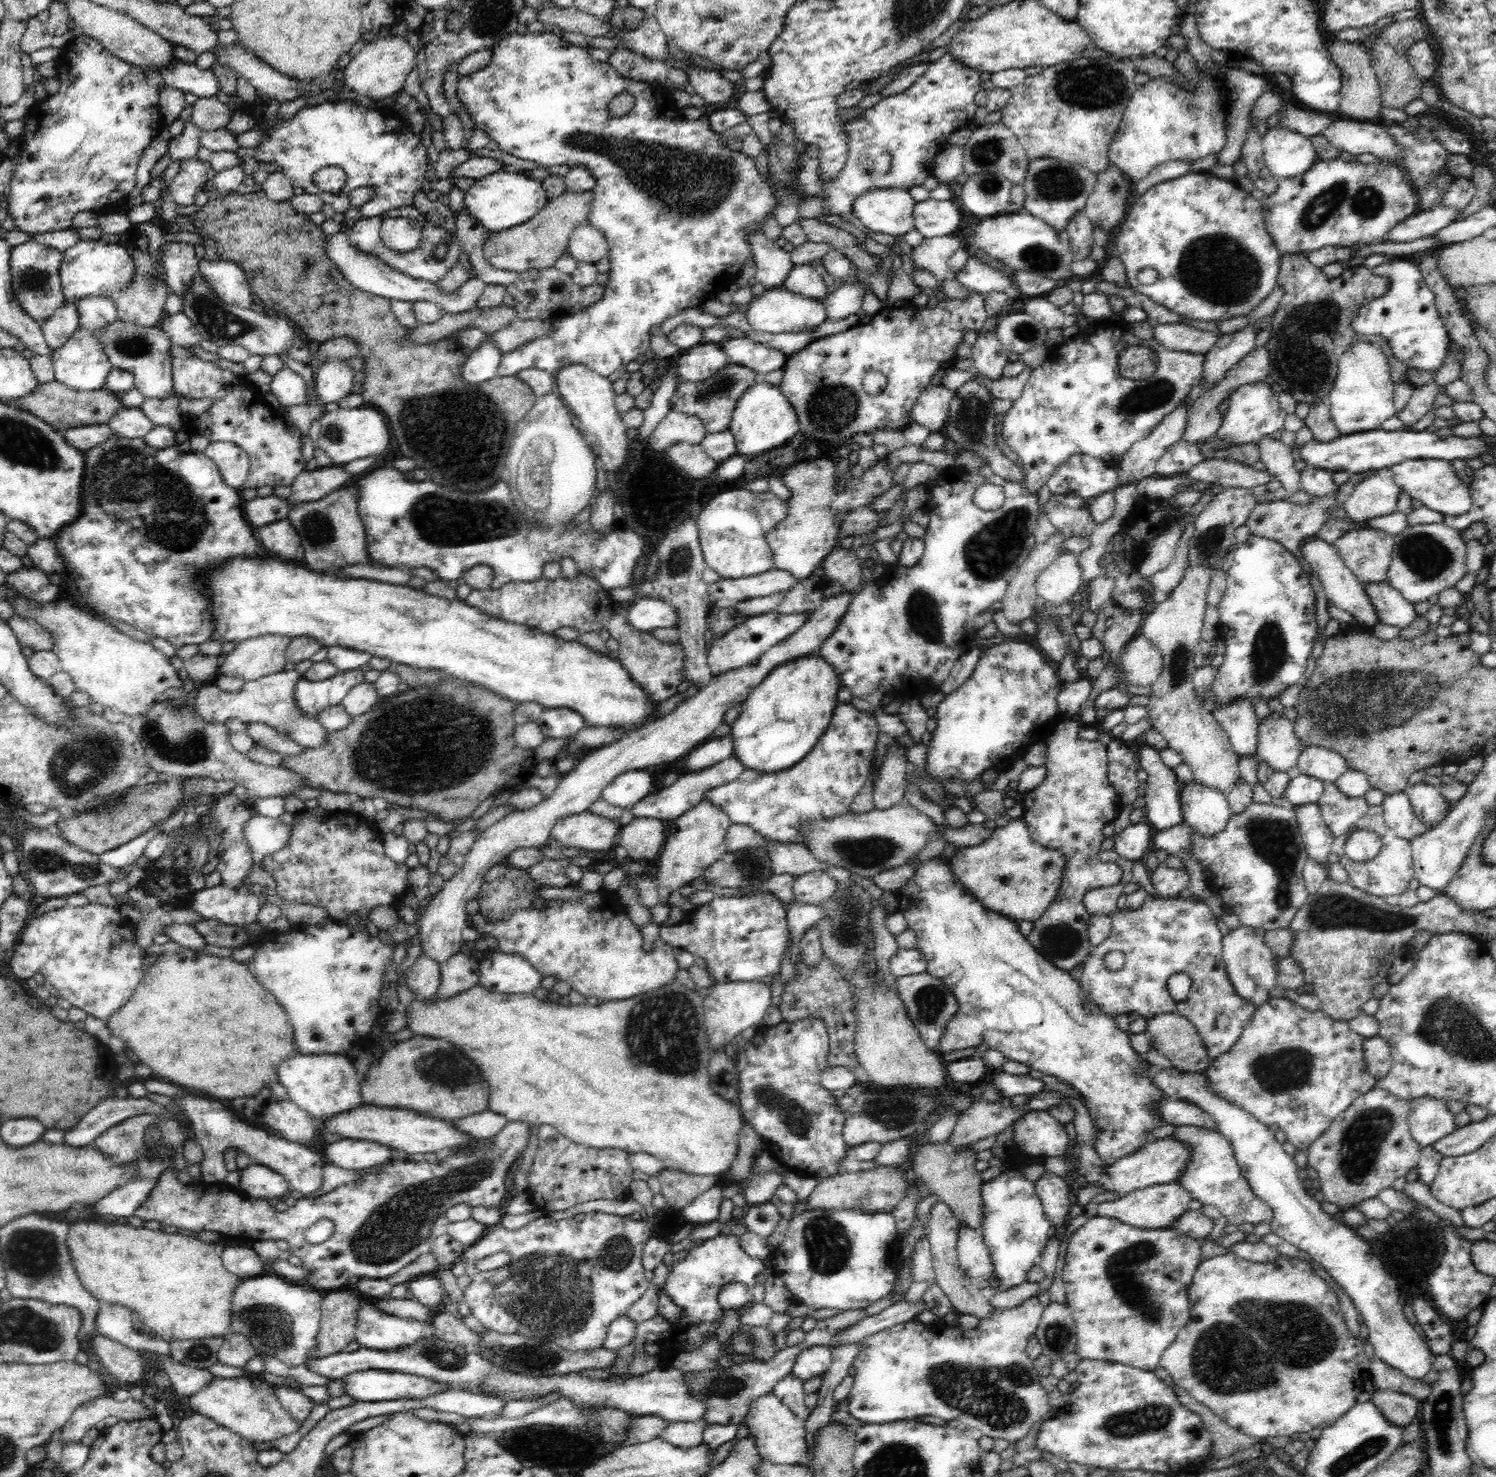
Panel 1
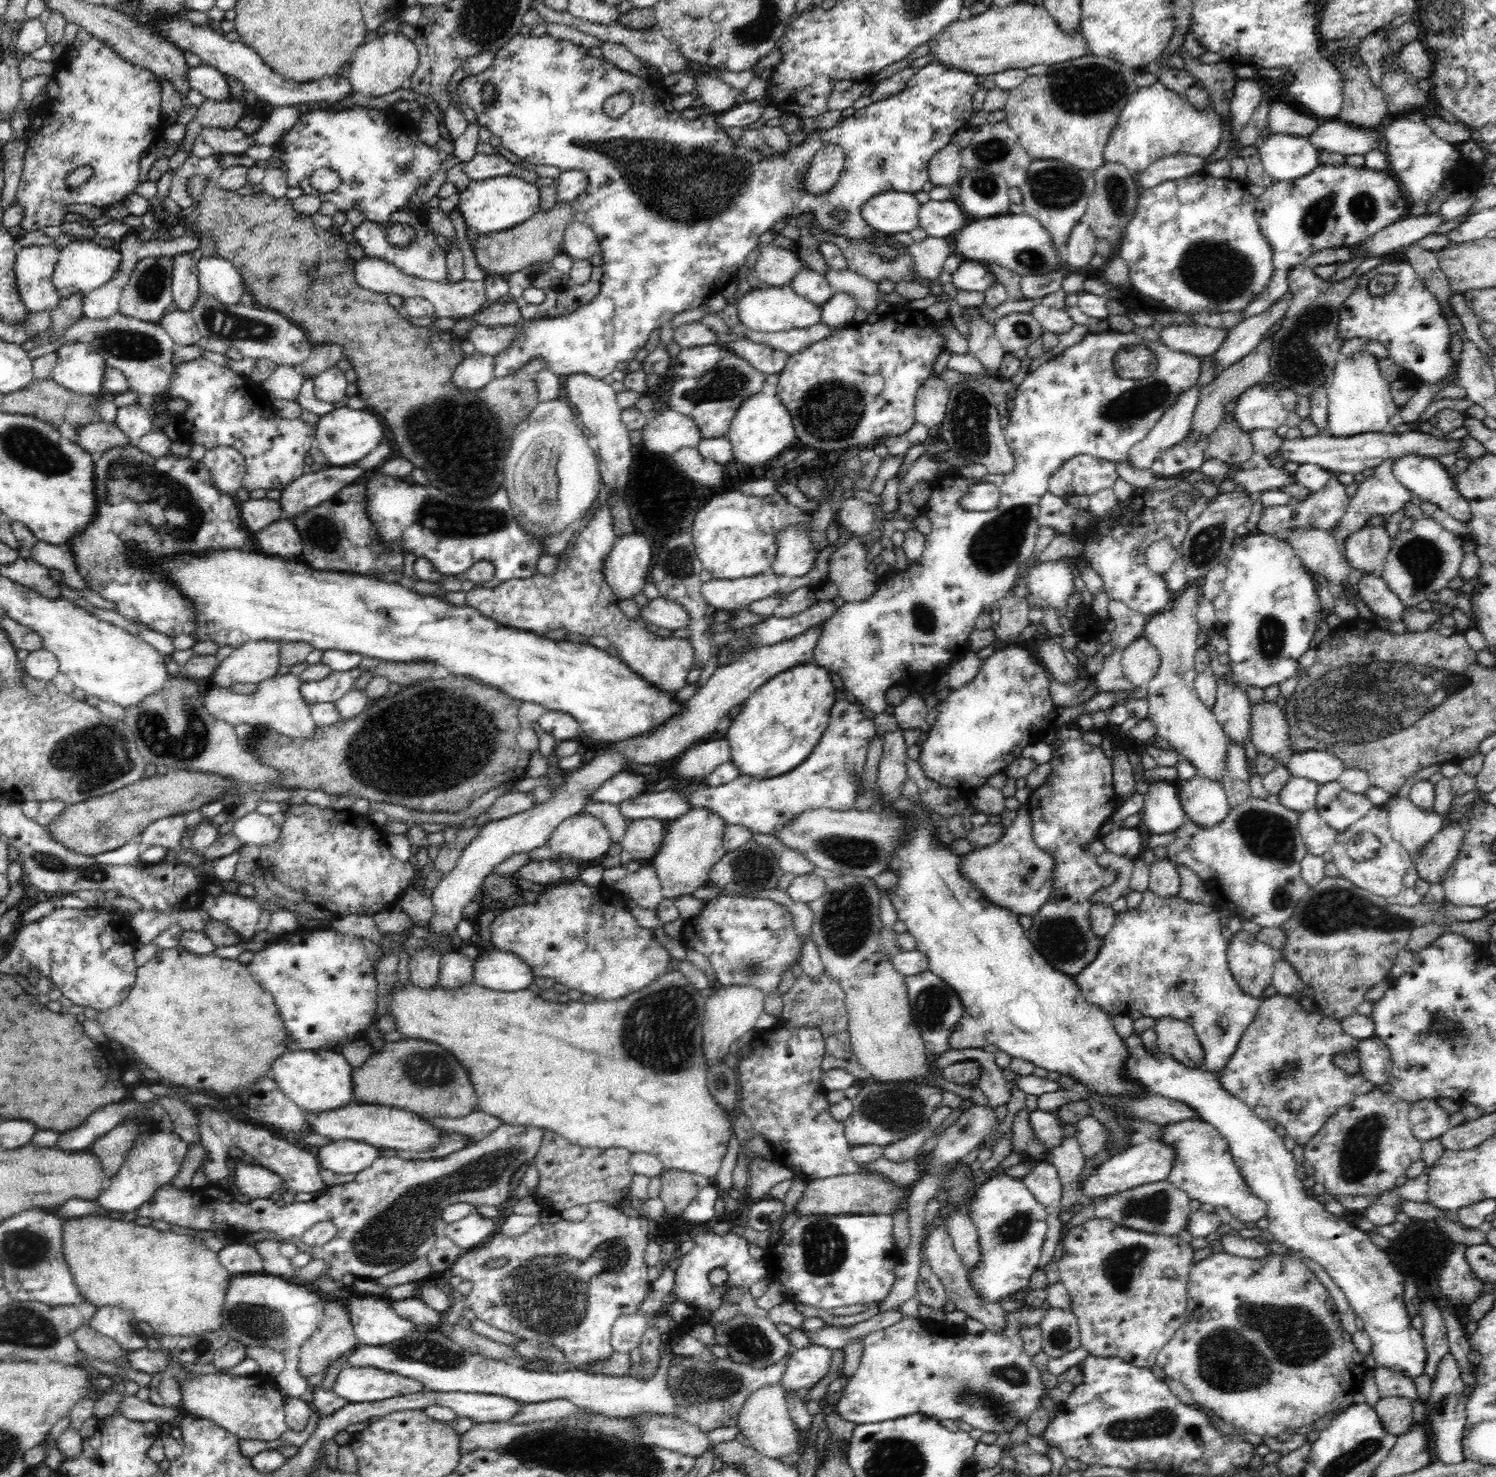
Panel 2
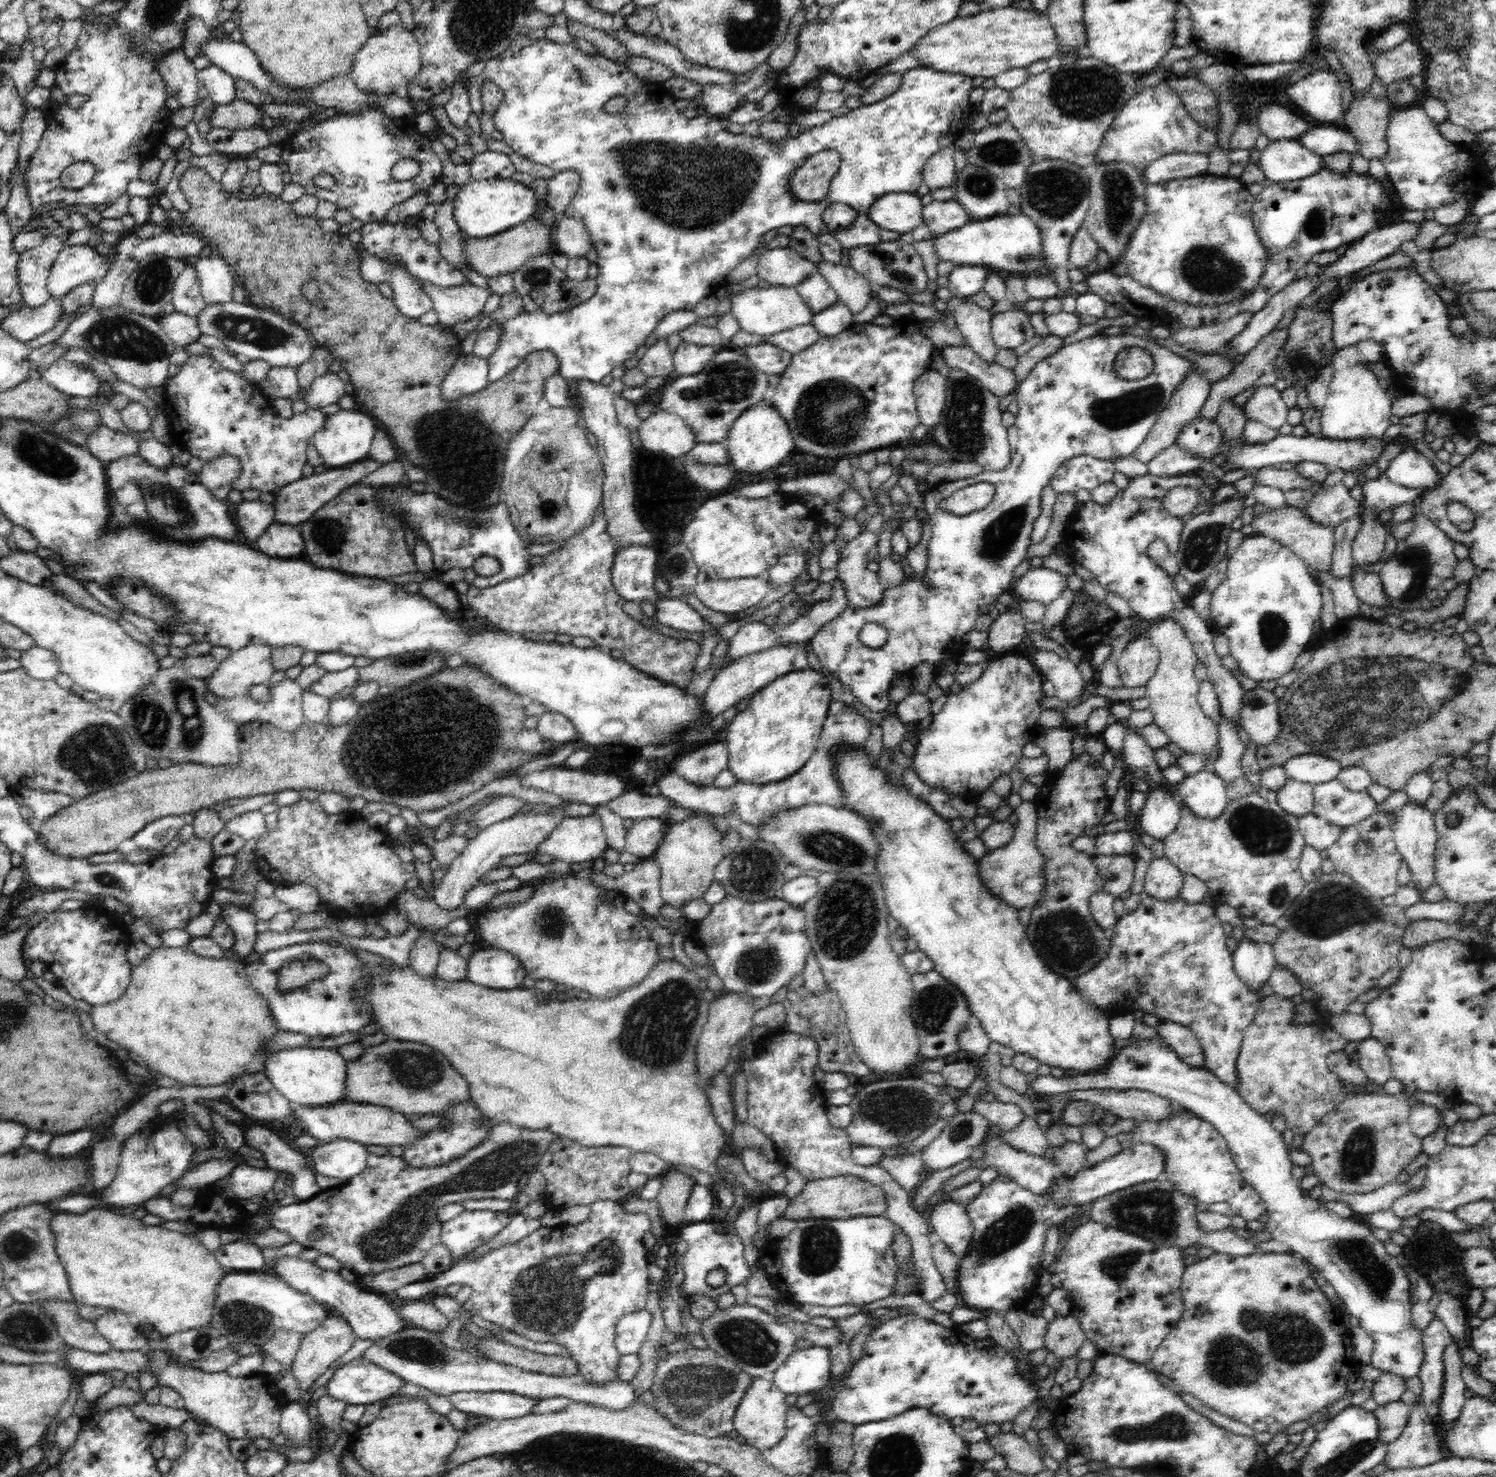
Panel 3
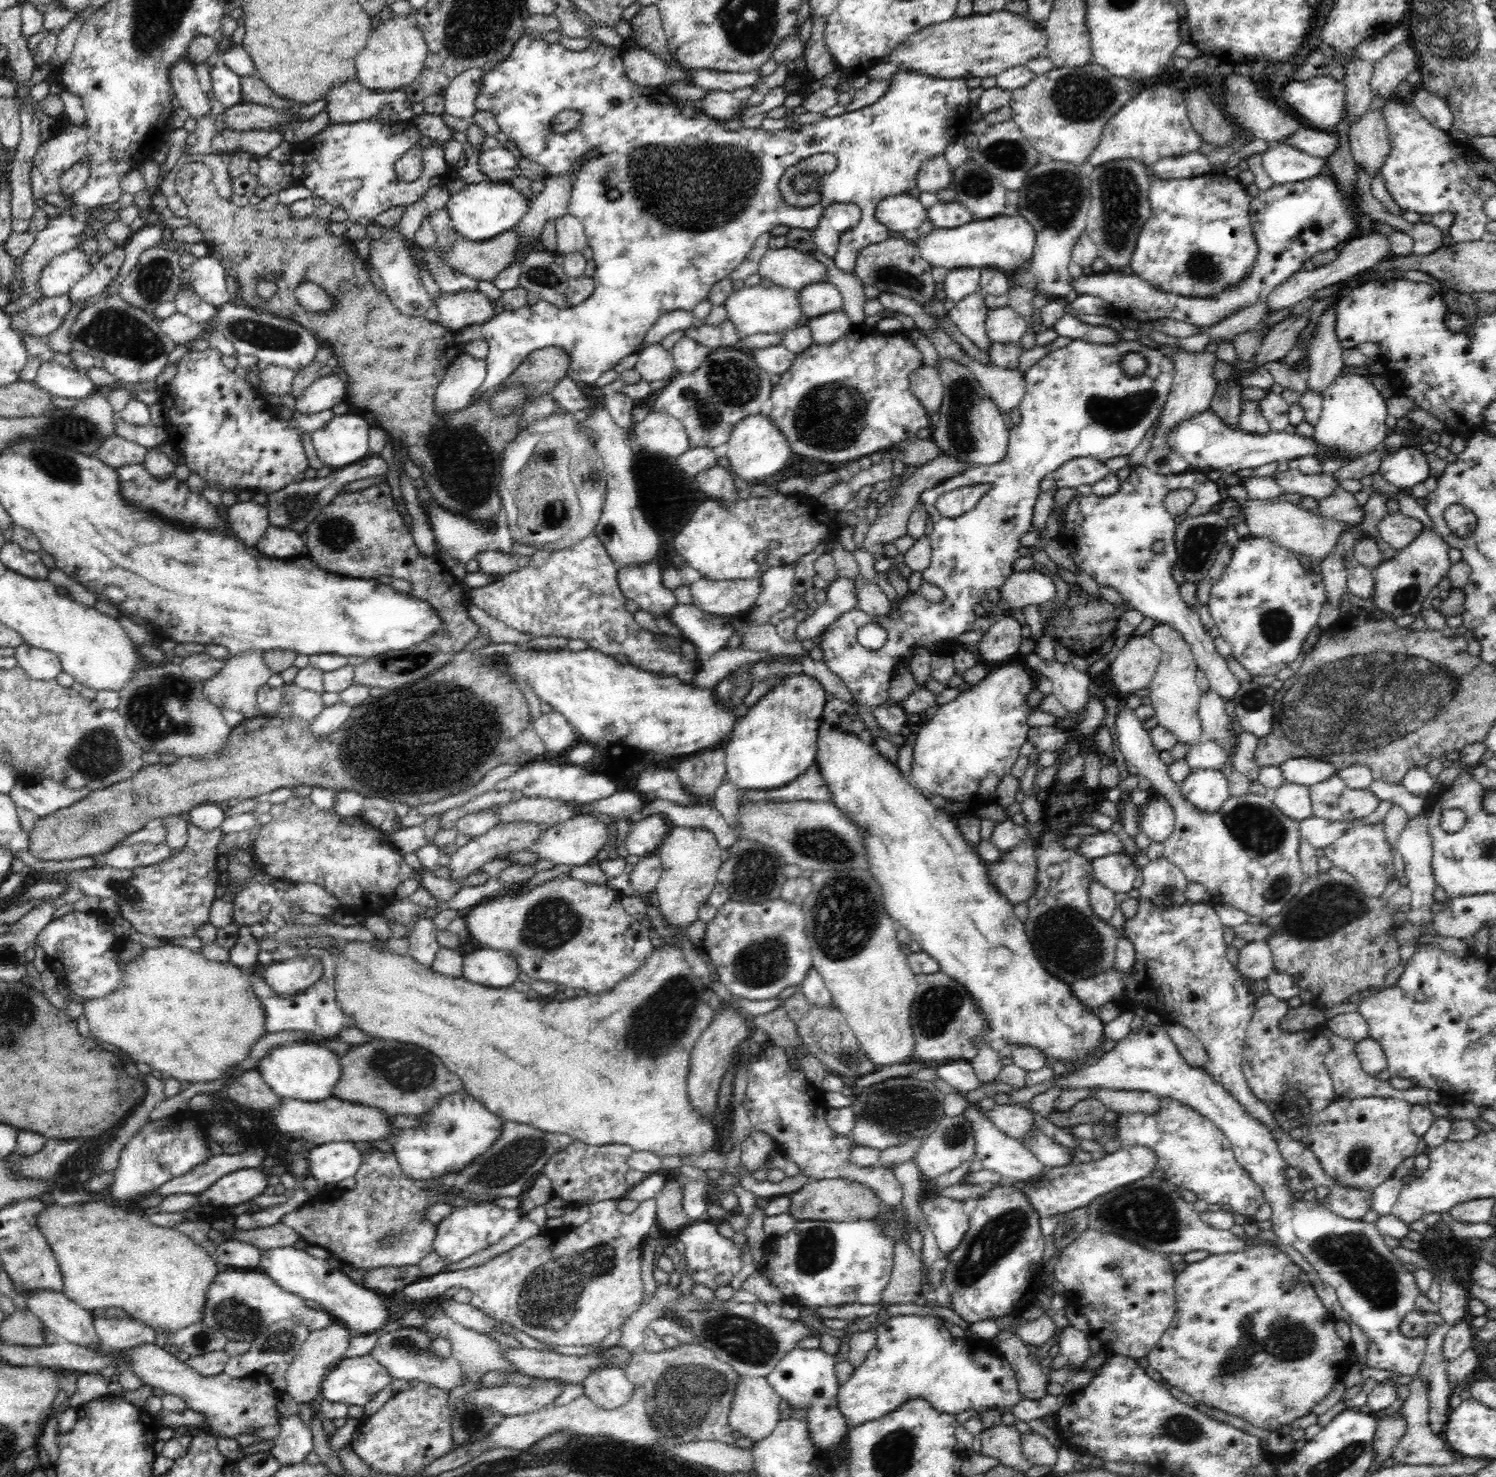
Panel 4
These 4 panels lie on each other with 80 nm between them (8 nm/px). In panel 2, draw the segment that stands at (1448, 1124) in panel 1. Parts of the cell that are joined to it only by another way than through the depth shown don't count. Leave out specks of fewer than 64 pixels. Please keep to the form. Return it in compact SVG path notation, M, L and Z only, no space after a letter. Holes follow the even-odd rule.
M1422 1099L1411 1103L1409 1121L1412 1134L1426 1142L1432 1138L1439 1138L1451 1127L1447 1113L1436 1099Z

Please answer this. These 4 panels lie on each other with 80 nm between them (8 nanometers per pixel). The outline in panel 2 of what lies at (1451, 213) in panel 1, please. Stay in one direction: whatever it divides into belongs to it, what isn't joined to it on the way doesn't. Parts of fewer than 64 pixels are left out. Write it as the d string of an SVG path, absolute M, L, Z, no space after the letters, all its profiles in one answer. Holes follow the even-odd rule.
M1440 211L1414 217L1408 215L1400 221L1393 222L1376 232L1372 238L1351 248L1351 254L1359 253L1361 249L1369 252L1369 257L1381 256L1400 250L1410 244L1415 244L1420 238L1432 234L1436 226L1444 222Z

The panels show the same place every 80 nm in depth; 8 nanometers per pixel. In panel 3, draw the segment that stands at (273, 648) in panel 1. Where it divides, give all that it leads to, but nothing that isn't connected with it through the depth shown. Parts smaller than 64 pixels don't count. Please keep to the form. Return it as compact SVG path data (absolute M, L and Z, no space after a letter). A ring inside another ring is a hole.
M247 644L243 649L231 651L219 667L209 676L206 690L216 699L250 697L247 689L255 684L268 684L276 672L272 665L273 647Z

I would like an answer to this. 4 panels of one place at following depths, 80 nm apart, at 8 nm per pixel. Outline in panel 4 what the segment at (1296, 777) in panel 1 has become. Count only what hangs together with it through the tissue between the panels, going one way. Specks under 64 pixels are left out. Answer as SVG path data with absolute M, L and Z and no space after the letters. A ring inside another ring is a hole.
M1283 783L1273 792L1274 805L1298 823L1313 816L1310 790L1305 785Z

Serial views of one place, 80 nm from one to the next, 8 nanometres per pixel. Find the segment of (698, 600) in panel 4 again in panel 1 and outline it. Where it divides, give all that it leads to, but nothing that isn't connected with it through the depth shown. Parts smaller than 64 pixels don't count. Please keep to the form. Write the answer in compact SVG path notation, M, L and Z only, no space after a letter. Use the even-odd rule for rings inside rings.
M770 569L763 574L745 578L720 579L714 584L709 584L708 595L713 605L720 608L734 607L737 602L770 596L777 592L785 593L796 586L798 579L792 577L786 570Z

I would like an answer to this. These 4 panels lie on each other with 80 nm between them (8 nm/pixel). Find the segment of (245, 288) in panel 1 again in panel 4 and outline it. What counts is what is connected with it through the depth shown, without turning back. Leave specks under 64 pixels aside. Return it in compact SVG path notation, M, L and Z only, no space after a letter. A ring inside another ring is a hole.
M208 254L194 260L189 268L182 272L180 285L190 285L204 302L218 308L230 300L226 287L227 272L219 257Z

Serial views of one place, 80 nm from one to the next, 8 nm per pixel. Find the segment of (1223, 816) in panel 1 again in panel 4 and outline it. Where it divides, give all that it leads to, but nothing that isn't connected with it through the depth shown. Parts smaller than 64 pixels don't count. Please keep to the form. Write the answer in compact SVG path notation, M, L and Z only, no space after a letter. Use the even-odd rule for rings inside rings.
M1194 770L1179 786L1188 803L1204 813L1217 812L1231 797L1228 780L1221 770Z

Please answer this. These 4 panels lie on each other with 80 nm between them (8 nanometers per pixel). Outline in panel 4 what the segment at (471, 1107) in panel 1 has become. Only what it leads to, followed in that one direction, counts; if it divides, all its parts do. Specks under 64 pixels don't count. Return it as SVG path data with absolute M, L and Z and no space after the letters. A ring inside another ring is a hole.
M374 1039L373 1041L354 1045L348 1054L340 1058L340 1080L336 1082L332 1096L361 1105L370 1105L380 1109L390 1116L403 1114L406 1116L423 1115L438 1106L442 1098L448 1094L454 1094L464 1089L464 1081L456 1074L451 1073L444 1064L440 1064L440 1058L432 1056L430 1051L414 1043L393 1041L390 1039Z

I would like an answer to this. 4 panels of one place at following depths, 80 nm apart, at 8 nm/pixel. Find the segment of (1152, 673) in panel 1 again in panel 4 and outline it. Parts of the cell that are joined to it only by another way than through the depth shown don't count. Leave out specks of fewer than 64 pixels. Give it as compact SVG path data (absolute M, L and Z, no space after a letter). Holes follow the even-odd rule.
M1148 634L1132 636L1109 666L1113 691L1124 697L1147 687L1160 659L1161 648Z

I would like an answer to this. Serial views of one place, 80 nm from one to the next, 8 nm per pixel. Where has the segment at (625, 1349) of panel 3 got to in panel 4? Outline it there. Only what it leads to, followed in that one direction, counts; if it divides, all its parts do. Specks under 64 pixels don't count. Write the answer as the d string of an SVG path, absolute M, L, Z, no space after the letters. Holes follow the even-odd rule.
M675 1281L668 1285L659 1284L656 1293L650 1301L642 1304L631 1316L625 1319L621 1326L622 1337L617 1344L632 1352L644 1342L644 1332L652 1321L659 1318L676 1321L696 1336L696 1341L714 1352L718 1359L732 1365L741 1376L765 1377L788 1351L794 1350L798 1342L811 1338L821 1338L825 1330L822 1327L813 1328L803 1322L785 1320L772 1316L767 1304L745 1304L729 1300L720 1302L716 1298L706 1304L696 1300L692 1292L683 1295L678 1291ZM816 1329L816 1330L815 1330Z

